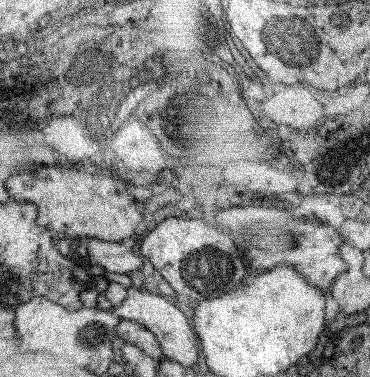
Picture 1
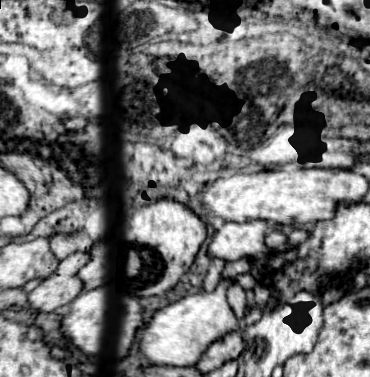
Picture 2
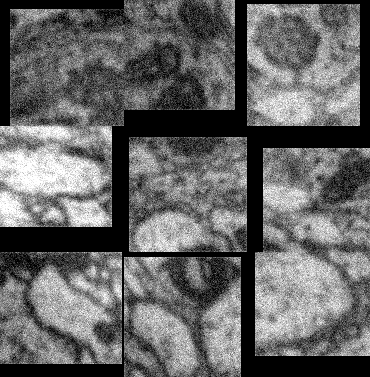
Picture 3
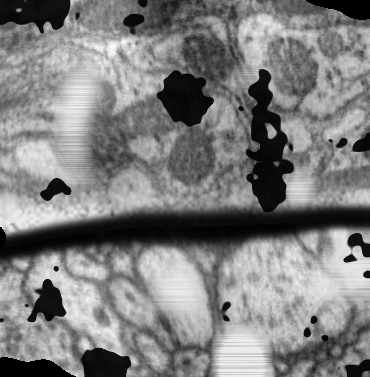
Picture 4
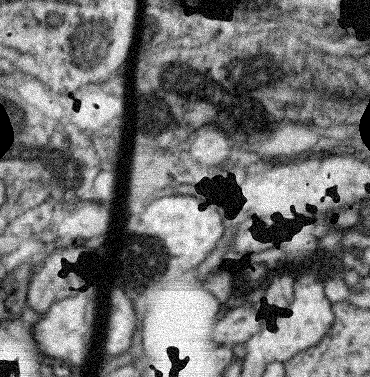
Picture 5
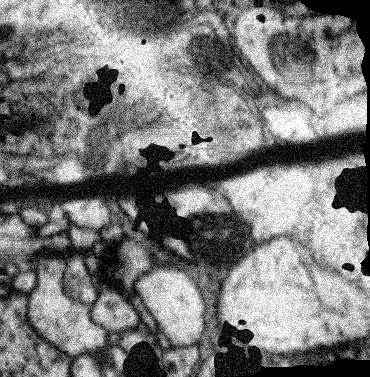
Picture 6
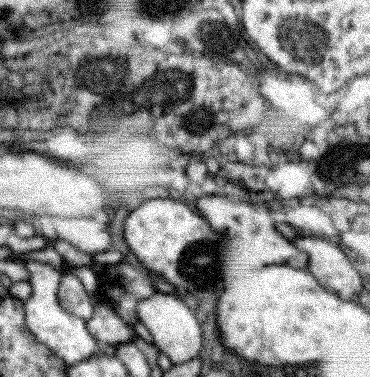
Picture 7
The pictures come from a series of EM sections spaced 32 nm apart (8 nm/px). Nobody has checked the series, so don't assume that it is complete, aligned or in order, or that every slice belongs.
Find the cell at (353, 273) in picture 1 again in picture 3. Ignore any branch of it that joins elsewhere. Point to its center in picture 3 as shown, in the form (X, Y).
(347, 253)

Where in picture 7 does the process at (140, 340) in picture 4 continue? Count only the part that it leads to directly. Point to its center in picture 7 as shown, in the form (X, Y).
(138, 367)

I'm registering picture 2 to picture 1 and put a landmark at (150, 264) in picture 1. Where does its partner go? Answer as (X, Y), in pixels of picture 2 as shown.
(196, 255)

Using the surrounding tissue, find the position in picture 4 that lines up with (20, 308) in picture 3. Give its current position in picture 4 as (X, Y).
(17, 297)

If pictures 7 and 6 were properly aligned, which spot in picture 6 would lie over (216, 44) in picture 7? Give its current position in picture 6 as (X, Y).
(209, 61)

